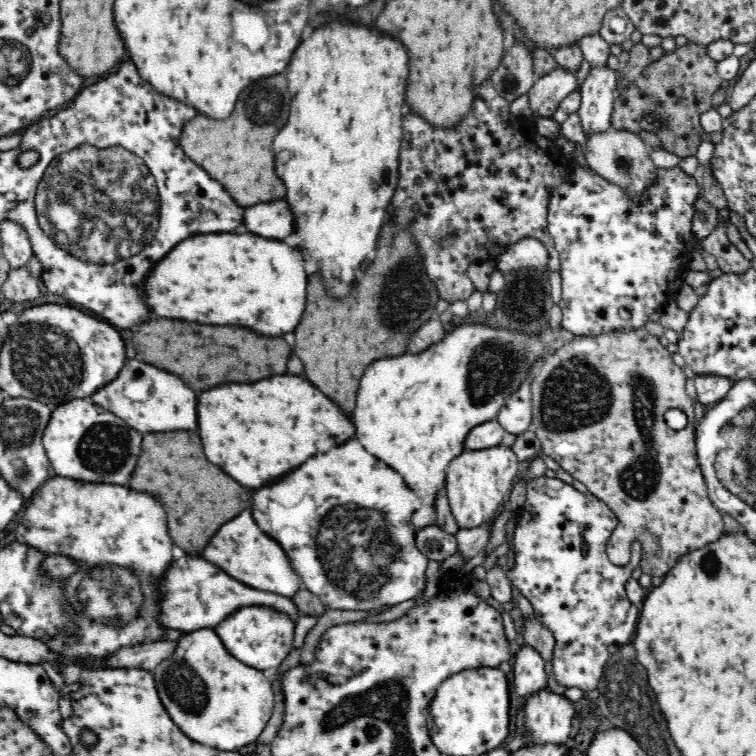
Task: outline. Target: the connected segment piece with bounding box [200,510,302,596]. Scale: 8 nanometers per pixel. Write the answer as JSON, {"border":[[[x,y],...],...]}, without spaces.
{"border":[[[248,510],[240,512],[234,520],[222,524],[222,528],[210,540],[210,544],[206,544],[206,548],[200,552],[200,558],[206,558],[208,562],[228,572],[232,578],[262,592],[294,596],[302,588],[302,584],[298,584],[300,576],[292,570],[290,560],[284,554],[284,550],[256,526]]]}

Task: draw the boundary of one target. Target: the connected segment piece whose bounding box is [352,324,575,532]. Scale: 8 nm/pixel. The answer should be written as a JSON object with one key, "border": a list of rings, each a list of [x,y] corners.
{"border":[[[462,324],[446,332],[446,336],[440,338],[440,344],[430,346],[420,354],[406,352],[404,356],[394,356],[390,360],[379,358],[368,364],[359,380],[352,416],[356,438],[372,456],[398,470],[398,474],[404,476],[406,484],[420,499],[420,508],[409,520],[416,532],[436,522],[434,504],[438,492],[445,488],[446,468],[452,459],[462,455],[465,440],[472,428],[496,418],[505,400],[525,381],[532,364],[574,337],[562,327],[551,327],[533,335],[489,328],[482,324]]]}

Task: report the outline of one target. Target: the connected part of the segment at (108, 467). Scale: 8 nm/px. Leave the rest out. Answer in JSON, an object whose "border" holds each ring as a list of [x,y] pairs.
{"border":[[[72,400],[68,404],[60,404],[51,412],[42,444],[50,459],[51,470],[58,476],[124,486],[128,484],[136,468],[136,460],[142,452],[140,440],[142,434],[112,412],[106,412],[88,400]]]}

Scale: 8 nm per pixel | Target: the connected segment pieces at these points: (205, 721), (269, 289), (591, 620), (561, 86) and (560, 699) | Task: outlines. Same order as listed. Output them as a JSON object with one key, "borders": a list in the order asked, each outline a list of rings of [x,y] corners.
{"borders":[[[[212,628],[184,634],[175,651],[152,671],[163,706],[191,740],[218,749],[238,751],[257,742],[274,710],[269,673],[248,668],[224,648]]],[[[210,234],[192,236],[176,244],[150,272],[144,284],[148,308],[162,318],[180,318],[200,324],[238,324],[266,336],[286,336],[298,326],[304,315],[306,280],[302,256],[296,248],[278,240],[260,238],[256,234]]],[[[540,477],[532,478],[526,486],[526,494],[524,504],[514,512],[514,518],[512,523],[512,538],[513,538],[513,550],[515,552],[515,565],[512,569],[505,570],[505,575],[510,579],[511,585],[519,590],[519,594],[528,598],[528,602],[532,604],[534,609],[535,620],[539,622],[544,628],[548,629],[555,638],[555,647],[553,650],[553,673],[556,677],[556,681],[565,687],[579,688],[581,691],[586,692],[597,689],[600,684],[600,680],[605,668],[605,663],[609,660],[612,654],[616,654],[617,650],[626,642],[629,642],[635,632],[640,618],[641,606],[633,603],[628,599],[626,595],[626,582],[630,580],[632,576],[632,570],[639,566],[642,560],[642,543],[637,540],[633,540],[631,544],[631,558],[628,564],[617,565],[612,563],[606,553],[606,546],[609,544],[609,540],[612,536],[613,530],[619,524],[618,517],[614,514],[614,511],[608,507],[605,502],[598,499],[595,501],[590,500],[586,494],[579,492],[573,485],[562,481],[560,478],[553,477]]],[[[559,66],[541,76],[527,92],[531,108],[531,116],[552,117],[558,110],[562,98],[572,91],[576,91],[576,76],[574,72],[564,70]]],[[[547,686],[535,696],[530,696],[521,709],[518,731],[530,735],[530,747],[566,745],[577,705],[567,700],[564,694],[553,694]]]]}

